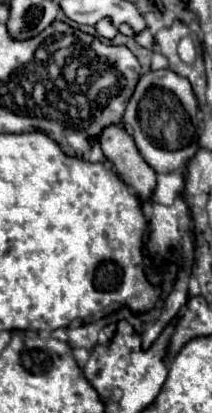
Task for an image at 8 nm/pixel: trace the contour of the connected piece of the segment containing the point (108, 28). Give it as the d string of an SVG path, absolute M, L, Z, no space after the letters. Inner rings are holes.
M102 18L94 28L96 28L96 32L98 32L100 36L104 36L106 40L112 40L112 38L118 34L118 28L112 24L110 18Z

